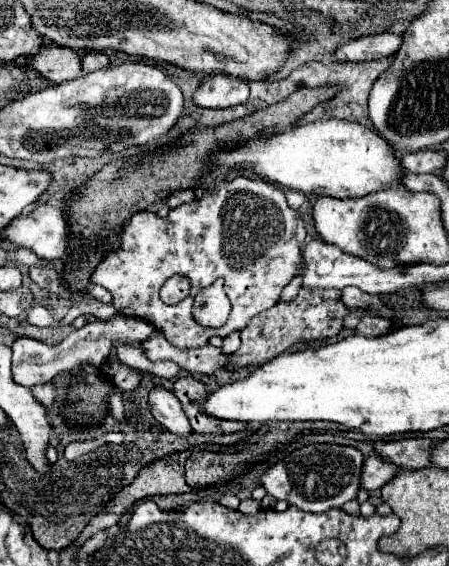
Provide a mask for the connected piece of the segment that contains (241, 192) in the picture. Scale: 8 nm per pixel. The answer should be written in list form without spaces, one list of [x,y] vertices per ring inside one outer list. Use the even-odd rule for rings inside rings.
[[[234,177],[230,181],[218,181],[212,187],[206,189],[204,197],[194,199],[190,203],[178,205],[168,213],[166,219],[160,219],[156,213],[140,211],[130,221],[126,221],[124,233],[122,233],[122,247],[118,251],[112,251],[106,255],[106,259],[98,265],[98,271],[92,275],[92,283],[102,285],[112,295],[112,305],[118,313],[124,317],[134,317],[152,323],[158,331],[166,335],[166,339],[176,347],[202,347],[208,343],[210,337],[226,337],[234,331],[240,331],[246,327],[246,323],[252,319],[252,315],[258,315],[258,311],[266,311],[274,307],[274,303],[280,301],[282,289],[292,281],[296,275],[302,255],[300,247],[304,243],[306,229],[304,221],[298,215],[298,211],[290,209],[284,197],[284,191],[280,187],[274,187],[272,183],[262,183],[260,179],[248,179],[248,177]],[[182,275],[190,281],[192,289],[186,299],[182,299],[178,305],[164,305],[158,297],[160,287],[166,283],[168,277]],[[216,279],[224,279],[224,291],[232,301],[232,311],[224,327],[220,329],[208,329],[194,321],[192,317],[192,303],[194,295],[212,285]]]

